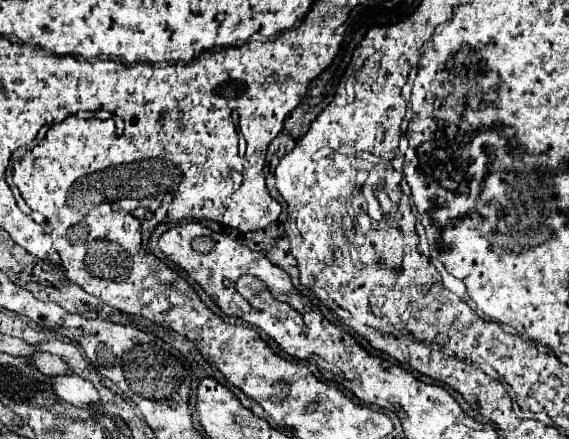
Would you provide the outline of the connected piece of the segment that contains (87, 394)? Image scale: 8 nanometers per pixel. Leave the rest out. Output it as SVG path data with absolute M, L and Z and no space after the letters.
M62 374L62 376L54 376L52 378L52 390L54 394L74 406L96 406L96 398L98 392L92 386L92 382L76 376L76 374Z

